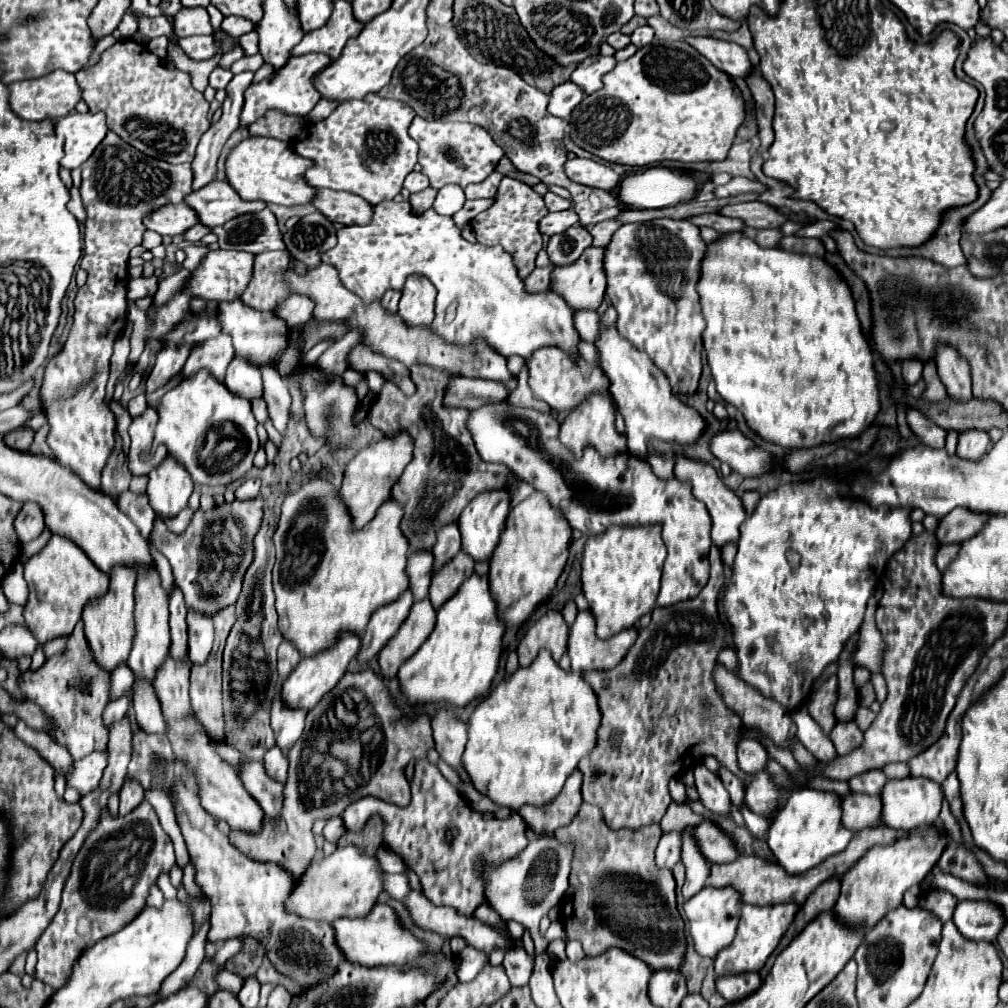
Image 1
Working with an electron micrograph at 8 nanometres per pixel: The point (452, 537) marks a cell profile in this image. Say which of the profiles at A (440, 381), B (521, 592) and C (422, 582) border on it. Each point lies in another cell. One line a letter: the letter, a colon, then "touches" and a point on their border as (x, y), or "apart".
A: touches (441, 530)
B: apart
C: touches (432, 562)

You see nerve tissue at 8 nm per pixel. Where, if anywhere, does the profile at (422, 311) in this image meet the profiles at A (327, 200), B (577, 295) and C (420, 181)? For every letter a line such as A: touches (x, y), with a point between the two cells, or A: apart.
A: apart
B: apart
C: apart

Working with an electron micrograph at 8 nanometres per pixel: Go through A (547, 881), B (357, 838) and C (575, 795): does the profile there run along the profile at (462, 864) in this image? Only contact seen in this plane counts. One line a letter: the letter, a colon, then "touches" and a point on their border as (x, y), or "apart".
A: touches (509, 858)
B: touches (365, 824)
C: touches (521, 817)

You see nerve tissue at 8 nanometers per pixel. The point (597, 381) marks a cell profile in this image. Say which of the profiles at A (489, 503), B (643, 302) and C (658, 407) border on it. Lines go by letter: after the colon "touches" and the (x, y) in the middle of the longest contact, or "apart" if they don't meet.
A: apart
B: apart
C: touches (609, 381)

